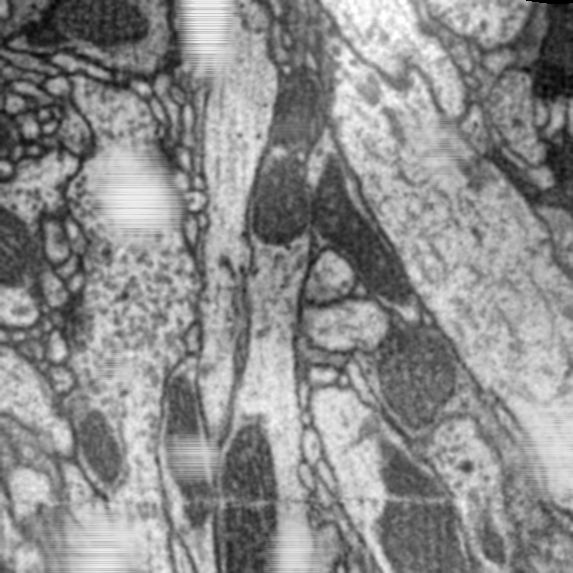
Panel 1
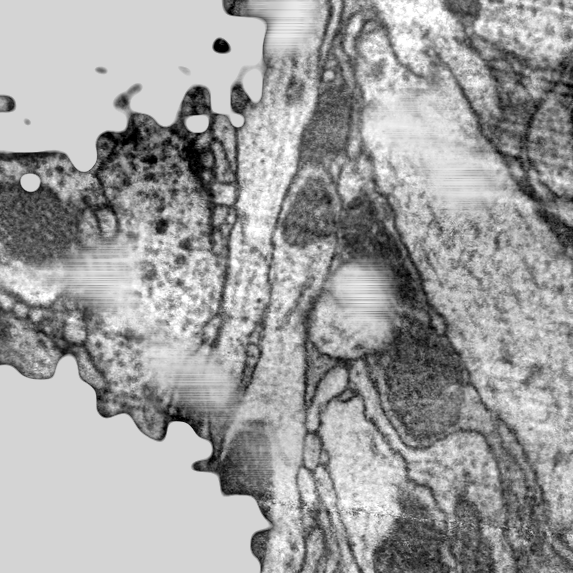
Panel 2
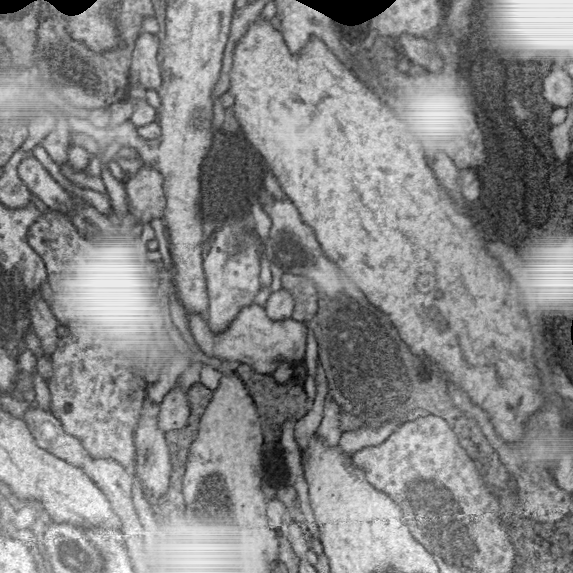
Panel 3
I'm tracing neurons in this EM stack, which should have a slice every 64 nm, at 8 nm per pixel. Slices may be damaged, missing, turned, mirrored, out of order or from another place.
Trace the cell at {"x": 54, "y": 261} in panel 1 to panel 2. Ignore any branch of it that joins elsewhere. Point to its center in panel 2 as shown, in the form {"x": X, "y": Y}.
{"x": 89, "y": 233}

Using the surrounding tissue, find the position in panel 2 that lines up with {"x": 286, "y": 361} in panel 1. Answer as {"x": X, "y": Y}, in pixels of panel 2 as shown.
{"x": 297, "y": 365}

